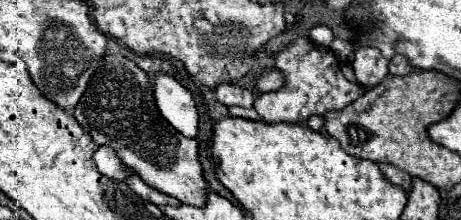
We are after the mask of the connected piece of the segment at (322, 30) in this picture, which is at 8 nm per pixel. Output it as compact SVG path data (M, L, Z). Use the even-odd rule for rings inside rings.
M317 25L316 27L312 28L309 33L309 37L317 44L327 47L334 39L332 31L323 25Z

